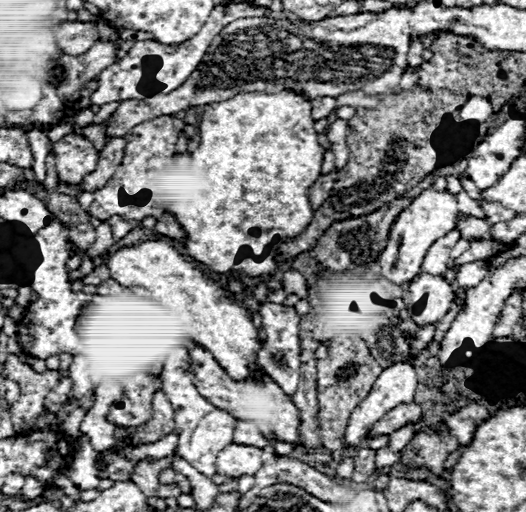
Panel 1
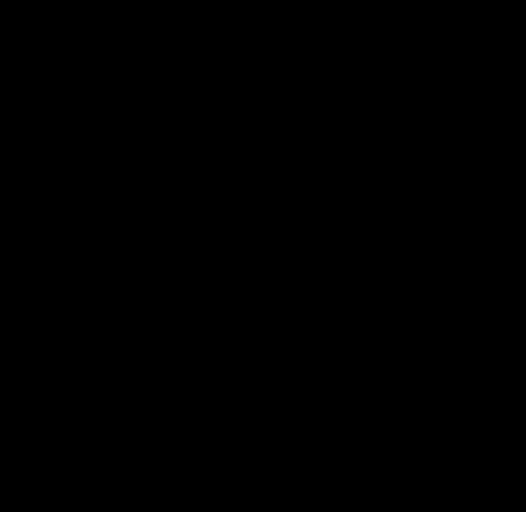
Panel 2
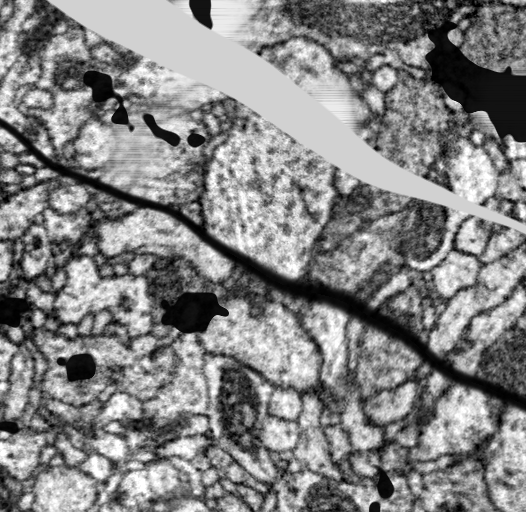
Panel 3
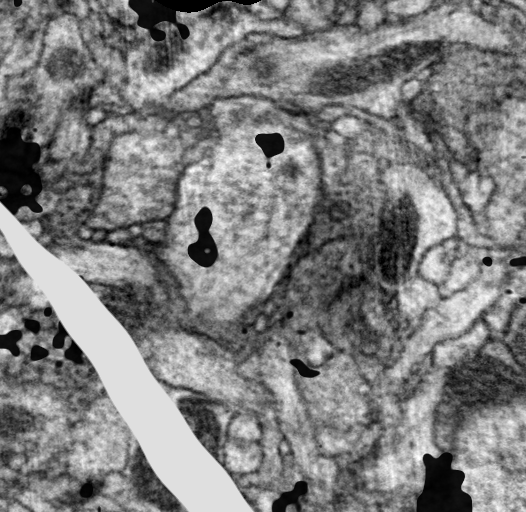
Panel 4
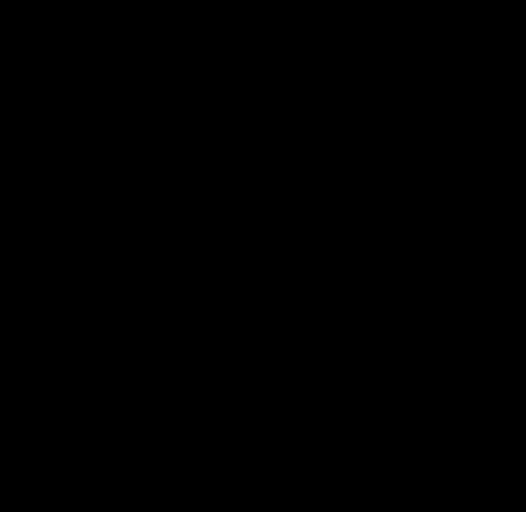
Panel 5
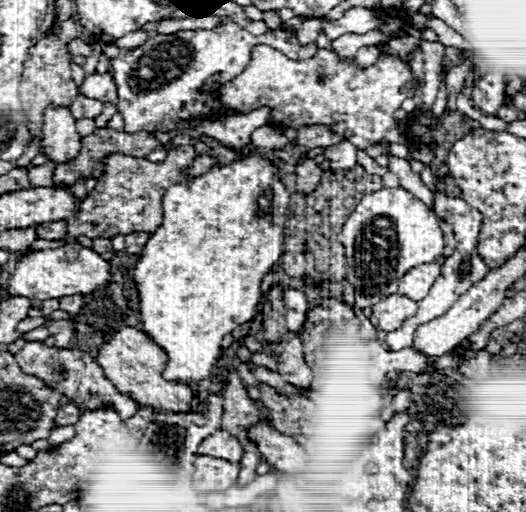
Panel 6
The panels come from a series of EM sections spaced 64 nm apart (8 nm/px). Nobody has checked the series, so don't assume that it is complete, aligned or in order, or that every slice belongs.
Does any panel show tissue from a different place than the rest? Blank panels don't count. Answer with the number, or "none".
none

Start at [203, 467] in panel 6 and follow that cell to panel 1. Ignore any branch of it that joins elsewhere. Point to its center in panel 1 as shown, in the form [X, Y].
[235, 460]

